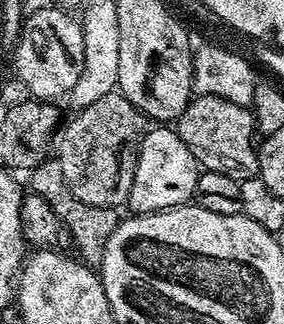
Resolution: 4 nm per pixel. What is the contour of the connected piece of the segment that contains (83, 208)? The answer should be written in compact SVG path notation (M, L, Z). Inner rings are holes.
M56 159L42 161L35 169L29 170L28 177L30 177L29 188L37 197L44 199L44 203L48 203L48 207L52 207L61 228L70 233L73 248L78 248L77 256L82 264L90 266L95 271L101 270L104 247L108 247L108 239L112 239L112 231L116 231L120 220L119 210L92 207L88 203L80 203L80 199L76 199L72 195L72 191L68 191L68 183L64 183L64 171Z

